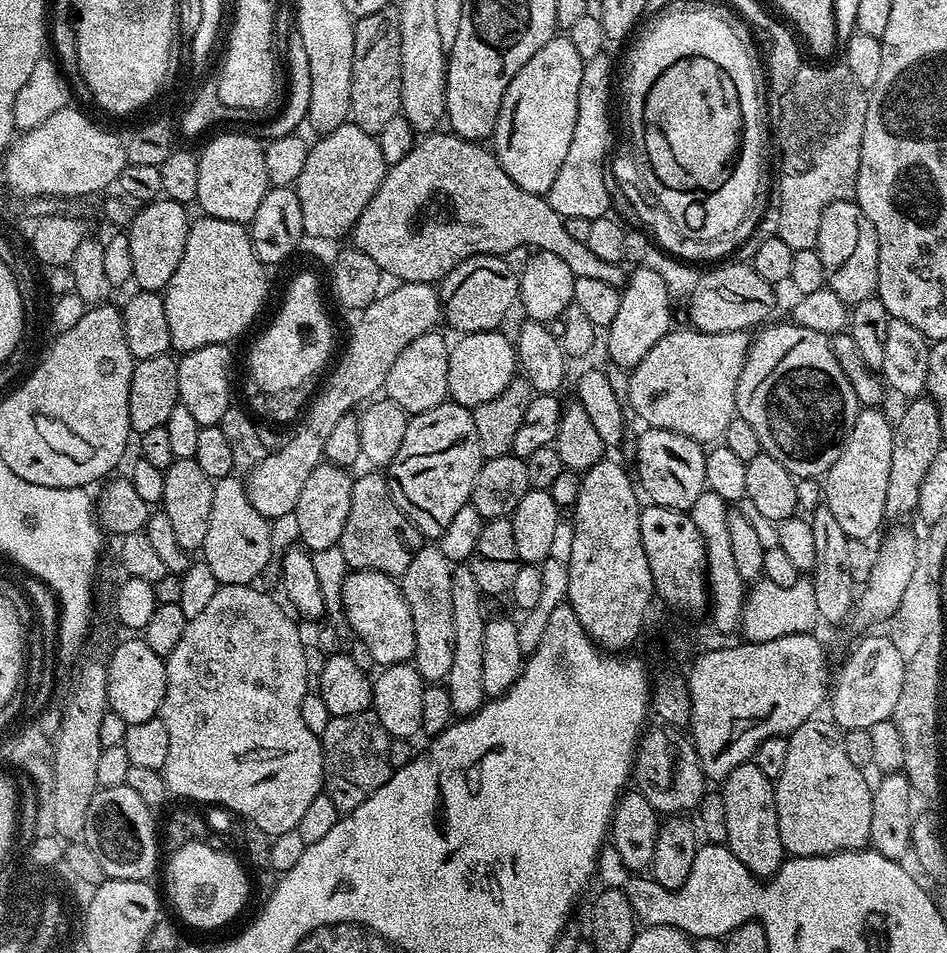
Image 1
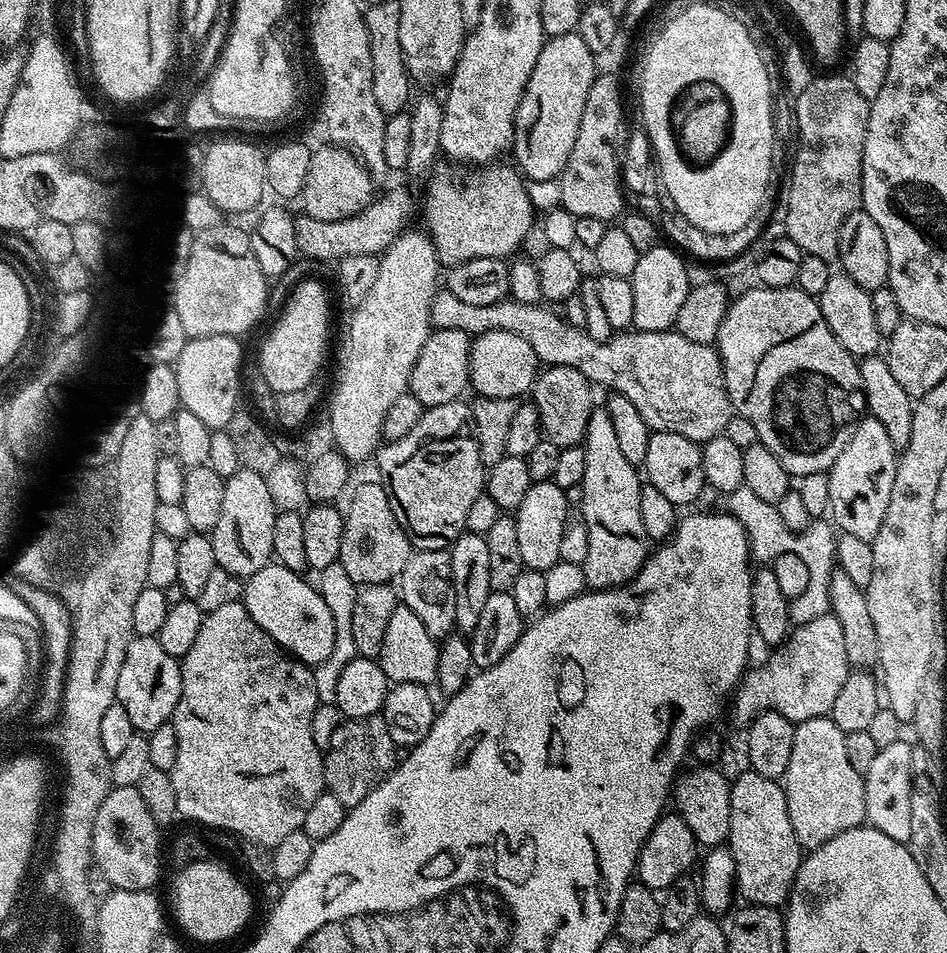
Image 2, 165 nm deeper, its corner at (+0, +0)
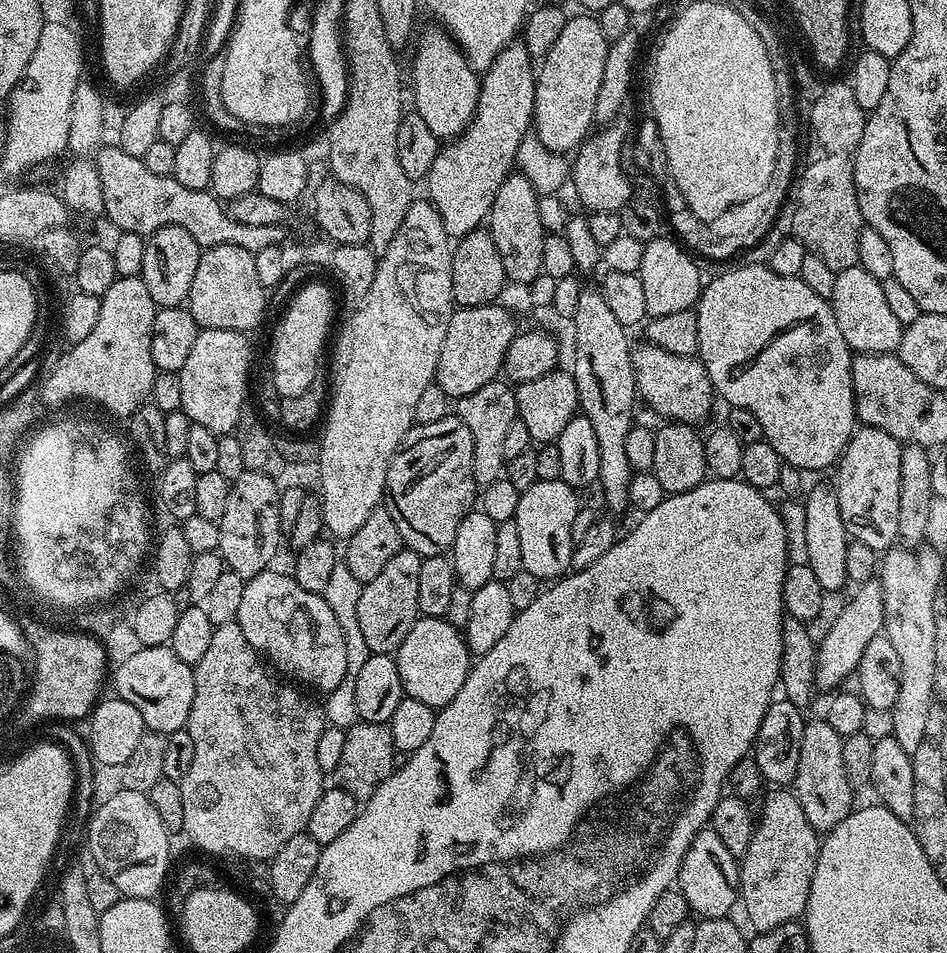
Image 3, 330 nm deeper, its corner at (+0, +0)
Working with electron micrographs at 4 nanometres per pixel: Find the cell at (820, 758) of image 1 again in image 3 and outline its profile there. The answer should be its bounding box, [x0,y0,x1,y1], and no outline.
[794,719,854,833]

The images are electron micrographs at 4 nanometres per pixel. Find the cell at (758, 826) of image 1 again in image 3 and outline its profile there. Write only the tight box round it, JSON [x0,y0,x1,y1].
[740,790,821,933]

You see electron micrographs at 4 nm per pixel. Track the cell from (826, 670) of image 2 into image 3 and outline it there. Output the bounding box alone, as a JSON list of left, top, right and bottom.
[815,578,884,690]

